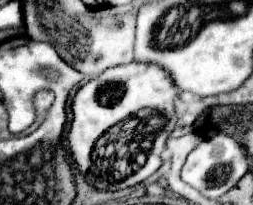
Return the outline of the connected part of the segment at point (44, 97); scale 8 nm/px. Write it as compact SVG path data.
M48 89L38 91L35 94L34 106L36 109L36 125L38 125L38 121L44 119L44 113L46 113L46 109L52 105L52 101L54 101L54 95L52 95L52 91L48 91Z

